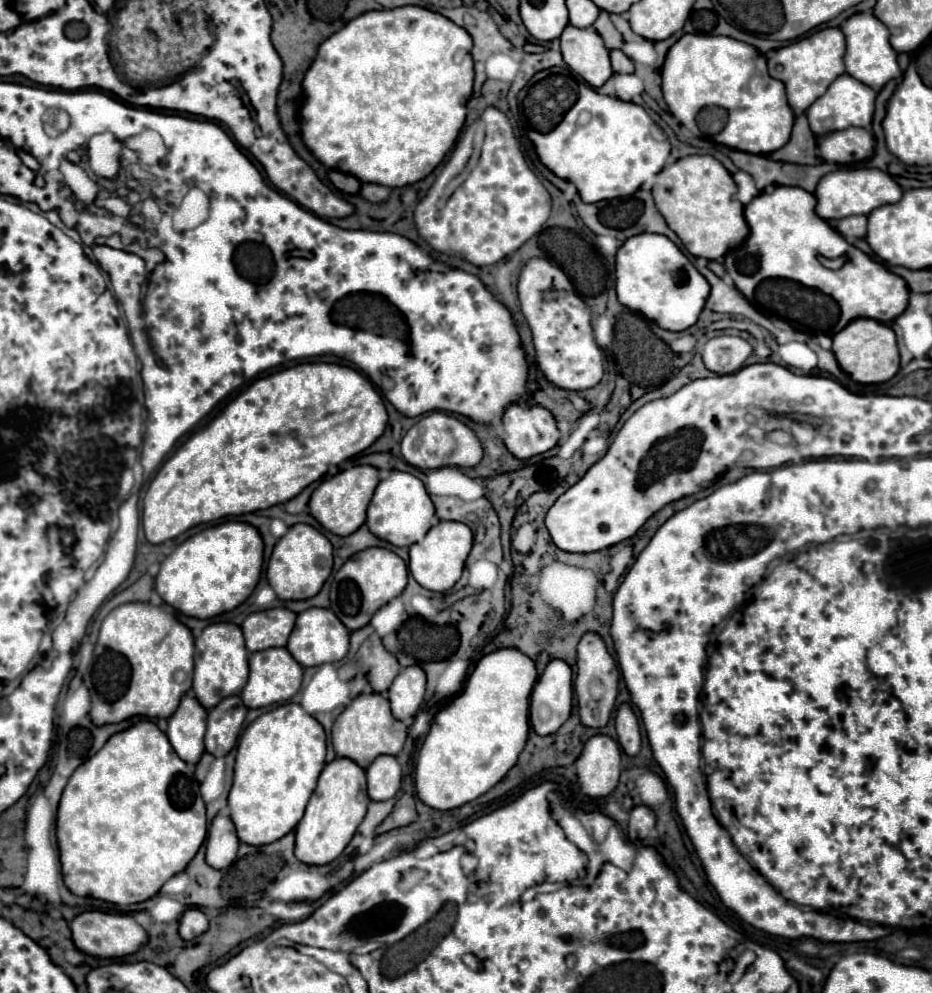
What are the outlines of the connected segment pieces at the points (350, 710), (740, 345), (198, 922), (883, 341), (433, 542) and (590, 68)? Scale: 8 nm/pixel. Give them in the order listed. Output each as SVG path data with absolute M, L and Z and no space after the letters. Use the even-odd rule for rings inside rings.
M381 693L357 695L333 723L333 747L339 757L349 757L367 769L379 755L397 755L407 739L407 725L393 717L389 699Z
M719 335L705 343L703 363L713 373L735 373L743 367L745 359L751 355L753 347L735 335Z
M189 907L183 917L179 919L179 935L183 939L195 939L197 935L201 935L205 929L209 927L209 919L207 915L197 909L197 907Z
M873 319L851 321L843 331L833 337L833 353L843 371L847 371L857 383L883 383L899 371L899 351L895 333L889 325Z
M439 521L435 527L429 529L425 539L417 541L409 549L409 571L415 577L415 581L429 589L429 591L447 591L451 589L457 579L461 577L465 559L471 551L473 533L467 525L461 525L459 521Z
M567 25L559 43L568 68L591 87L601 87L613 75L609 49L605 49L601 35L593 27L577 29Z

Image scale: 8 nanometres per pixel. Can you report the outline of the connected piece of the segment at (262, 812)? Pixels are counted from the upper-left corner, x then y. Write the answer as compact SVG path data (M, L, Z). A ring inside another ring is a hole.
M285 703L259 715L241 735L237 745L237 761L233 787L229 791L229 811L241 843L267 845L297 827L305 813L305 805L315 791L317 777L325 767L325 731L301 705Z

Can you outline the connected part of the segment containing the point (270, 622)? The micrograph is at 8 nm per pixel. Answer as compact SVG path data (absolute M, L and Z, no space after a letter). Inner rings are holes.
M285 607L251 613L241 629L249 651L263 651L269 647L285 647L293 631L297 615Z

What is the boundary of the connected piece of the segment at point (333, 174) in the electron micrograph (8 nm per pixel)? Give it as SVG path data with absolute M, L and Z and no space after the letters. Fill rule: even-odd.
M329 169L329 179L331 179L331 183L333 183L339 191L343 191L343 193L357 193L359 187L361 187L361 181L359 181L357 177L347 175L347 173L341 173L341 171Z

